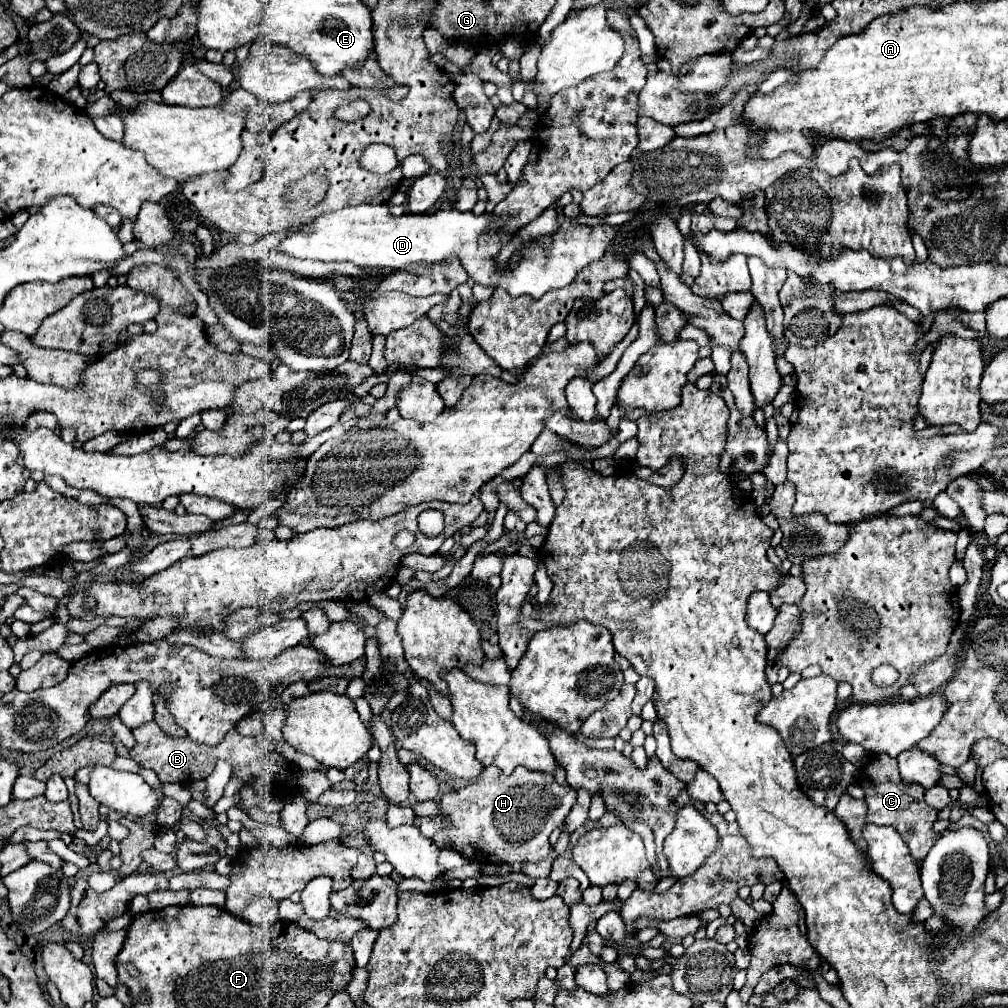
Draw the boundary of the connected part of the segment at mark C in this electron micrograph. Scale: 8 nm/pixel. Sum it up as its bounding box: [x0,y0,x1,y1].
[858,753,940,861]

